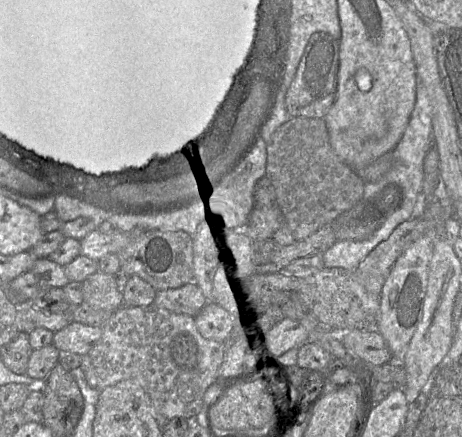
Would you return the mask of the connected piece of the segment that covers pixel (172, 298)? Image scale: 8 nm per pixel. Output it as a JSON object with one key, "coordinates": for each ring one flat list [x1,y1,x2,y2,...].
{"coordinates":[[189,283,176,289,157,291,154,304,172,313,196,316,207,303,200,288]]}

